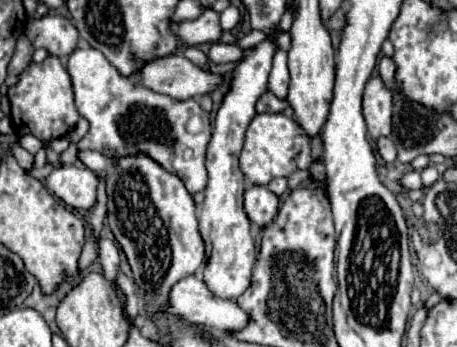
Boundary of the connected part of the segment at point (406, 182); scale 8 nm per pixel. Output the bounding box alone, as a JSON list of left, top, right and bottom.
[400,170,422,190]

